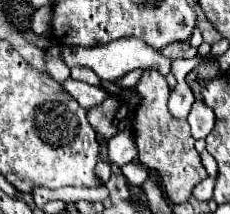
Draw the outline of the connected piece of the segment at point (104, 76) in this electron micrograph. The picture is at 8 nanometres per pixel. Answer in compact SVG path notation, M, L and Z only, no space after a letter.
M128 36L128 38L120 38L116 42L110 42L110 44L104 44L104 46L94 46L94 48L64 48L62 50L62 58L64 62L72 68L72 66L86 66L90 70L96 72L96 76L100 80L118 80L122 78L124 74L132 72L132 70L158 70L162 76L166 76L170 73L170 64L172 60L162 56L158 50L154 50L152 46L148 46L144 40L140 38L134 38L134 36Z

